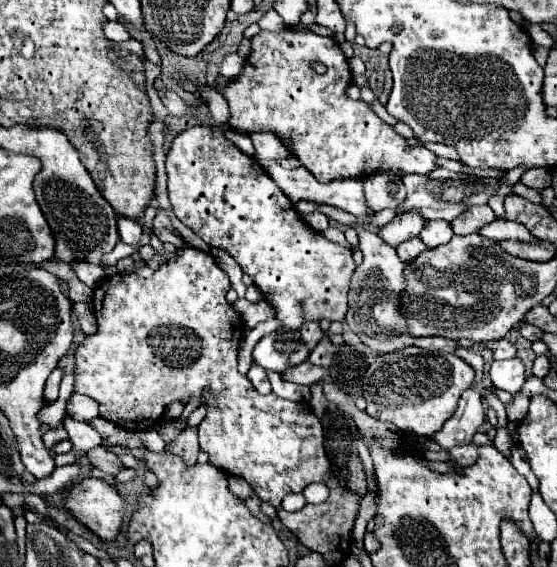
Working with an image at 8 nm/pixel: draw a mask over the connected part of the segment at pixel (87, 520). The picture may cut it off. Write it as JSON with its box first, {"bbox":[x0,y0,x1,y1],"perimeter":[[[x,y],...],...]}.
{"bbox":[65,477,127,539],"perimeter":[[[93,477],[83,479],[79,485],[71,487],[65,505],[77,521],[87,525],[101,539],[117,539],[127,503],[111,483]]]}

